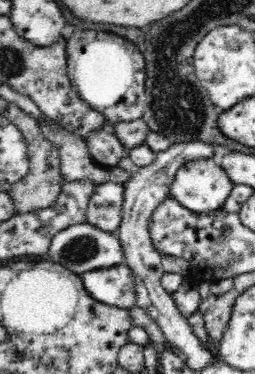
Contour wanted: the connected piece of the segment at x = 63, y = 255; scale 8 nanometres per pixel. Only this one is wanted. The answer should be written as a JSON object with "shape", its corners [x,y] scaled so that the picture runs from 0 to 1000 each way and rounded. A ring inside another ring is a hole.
{"shape":[[[341,594],[290,599],[212,631],[188,668],[188,687],[200,701],[243,709],[302,733],[463,711],[490,695],[490,679],[459,628],[455,618],[400,618],[349,604]]]}

